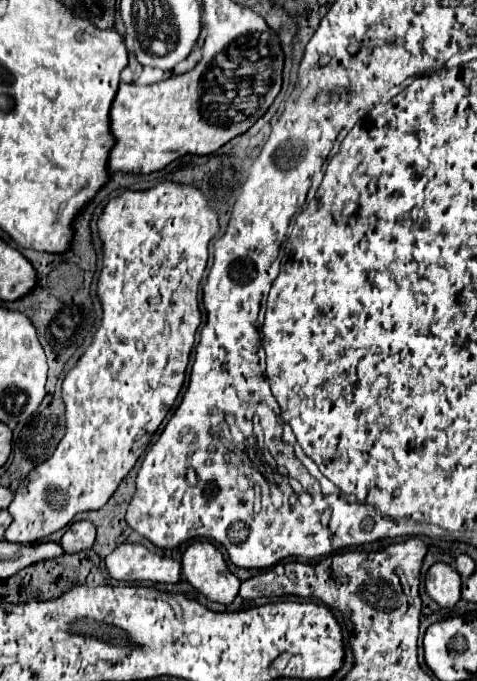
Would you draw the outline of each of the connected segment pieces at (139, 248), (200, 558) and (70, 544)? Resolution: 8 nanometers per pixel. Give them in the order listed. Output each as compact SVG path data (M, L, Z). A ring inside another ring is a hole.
M163 182L145 192L125 192L107 204L99 218L99 230L105 250L103 272L97 286L105 308L103 326L99 334L95 334L93 346L63 380L67 434L53 456L25 478L9 506L13 522L5 530L5 540L13 544L37 542L65 528L77 512L99 510L107 504L171 410L183 386L189 352L201 324L197 288L207 266L207 246L219 232L219 222L199 190Z
M193 542L183 554L183 576L193 588L213 602L231 604L239 594L241 580L227 568L227 562L211 542Z
M87 520L71 524L61 538L61 546L65 552L87 550L93 546L93 542L95 542L95 526Z

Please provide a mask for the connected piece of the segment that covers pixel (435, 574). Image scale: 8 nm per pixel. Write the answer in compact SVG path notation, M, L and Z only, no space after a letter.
M437 562L427 572L425 590L441 608L453 608L461 600L461 576L451 566Z

